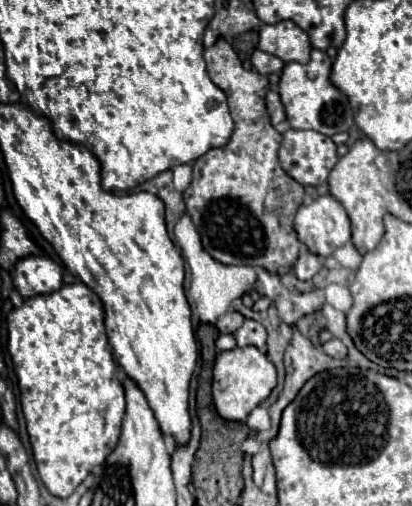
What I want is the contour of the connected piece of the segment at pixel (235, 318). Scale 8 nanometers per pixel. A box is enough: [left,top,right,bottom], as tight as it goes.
[216,310,244,334]

